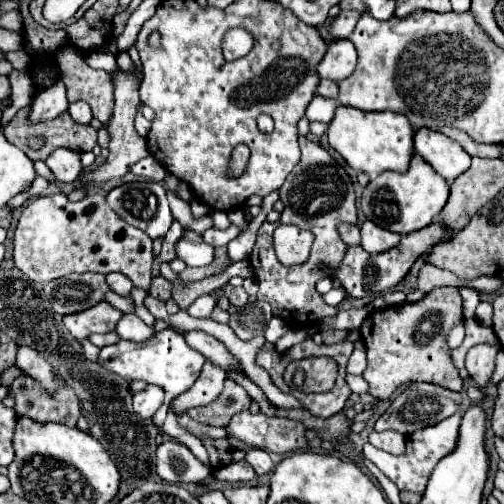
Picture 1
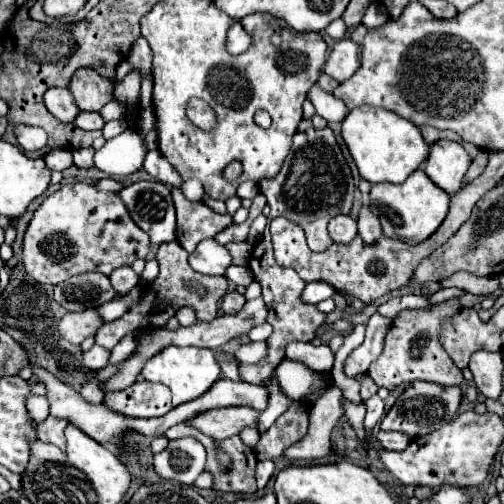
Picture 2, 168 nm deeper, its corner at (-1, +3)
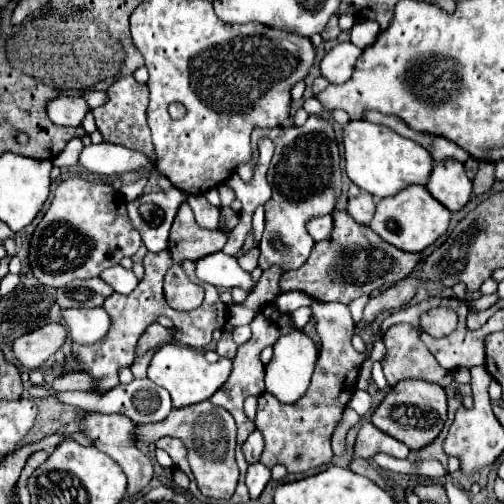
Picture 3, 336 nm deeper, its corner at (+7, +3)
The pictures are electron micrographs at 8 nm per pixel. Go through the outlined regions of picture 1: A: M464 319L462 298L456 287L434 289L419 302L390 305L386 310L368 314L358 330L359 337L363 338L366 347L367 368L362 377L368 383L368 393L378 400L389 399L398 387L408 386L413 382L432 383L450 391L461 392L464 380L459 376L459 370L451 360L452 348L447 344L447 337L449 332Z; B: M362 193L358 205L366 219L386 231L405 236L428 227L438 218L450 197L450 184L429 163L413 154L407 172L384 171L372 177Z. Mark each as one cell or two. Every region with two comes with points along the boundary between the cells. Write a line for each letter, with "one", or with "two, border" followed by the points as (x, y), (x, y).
A: one
B: one

